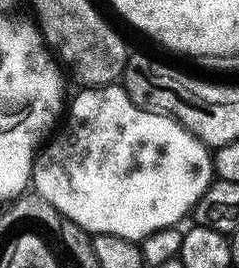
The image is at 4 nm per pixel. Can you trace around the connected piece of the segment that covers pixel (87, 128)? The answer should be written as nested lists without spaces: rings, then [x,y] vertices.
[[[111,84],[108,86],[88,86],[77,91],[79,94],[74,99],[71,97],[68,102],[68,113],[61,123],[60,129],[41,147],[40,153],[34,159],[34,173],[32,175],[32,186],[37,194],[44,200],[52,204],[58,210],[63,219],[74,221],[80,228],[95,234],[115,234],[121,238],[126,238],[130,242],[141,243],[143,238],[147,238],[152,232],[162,230],[165,226],[178,226],[181,218],[191,213],[195,203],[204,194],[215,177],[212,165],[212,154],[207,146],[193,138],[181,124],[163,114],[148,112],[140,108],[122,89],[121,85]]]

